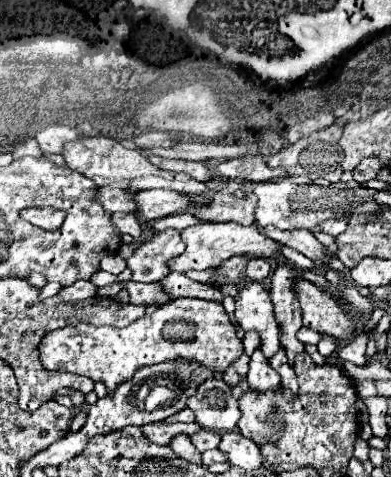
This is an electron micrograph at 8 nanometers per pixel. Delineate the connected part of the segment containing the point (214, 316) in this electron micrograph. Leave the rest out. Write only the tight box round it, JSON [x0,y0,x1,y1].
[40,298,244,392]

